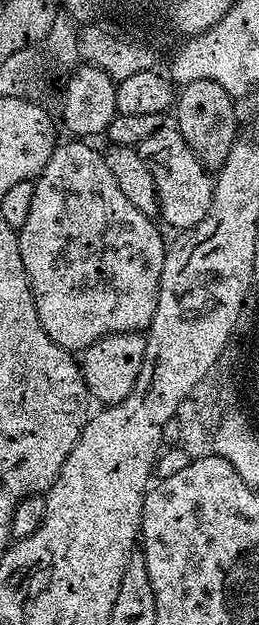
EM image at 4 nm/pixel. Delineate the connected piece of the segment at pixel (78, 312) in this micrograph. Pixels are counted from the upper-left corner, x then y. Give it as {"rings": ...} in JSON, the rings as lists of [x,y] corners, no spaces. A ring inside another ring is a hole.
{"rings":[[[66,140],[55,145],[52,159],[48,159],[48,167],[44,167],[42,174],[34,181],[32,207],[28,211],[28,219],[24,219],[24,223],[16,232],[20,259],[24,263],[26,278],[30,281],[30,290],[36,303],[36,315],[40,315],[40,327],[44,327],[46,334],[60,347],[71,351],[81,351],[99,341],[101,337],[107,337],[110,333],[142,333],[149,329],[152,315],[156,315],[156,299],[160,295],[160,275],[164,271],[164,259],[168,245],[165,240],[162,242],[161,231],[163,232],[163,230],[151,218],[145,217],[140,210],[132,207],[132,202],[125,197],[124,191],[120,191],[120,186],[117,185],[116,178],[112,176],[112,171],[108,171],[105,156],[101,152],[97,153],[90,146],[93,144],[87,143],[85,140]]]}

